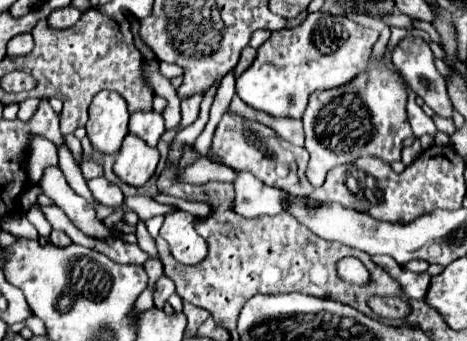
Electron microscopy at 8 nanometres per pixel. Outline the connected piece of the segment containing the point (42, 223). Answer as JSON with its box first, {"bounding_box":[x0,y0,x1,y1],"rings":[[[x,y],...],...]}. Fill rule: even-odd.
{"bounding_box":[27,204,51,240],"rings":[[[33,204],[33,206],[27,210],[27,220],[37,228],[39,236],[43,236],[45,240],[49,240],[51,224],[49,224],[49,220],[45,218],[45,214],[43,214],[43,210],[41,210],[39,204]]]}

